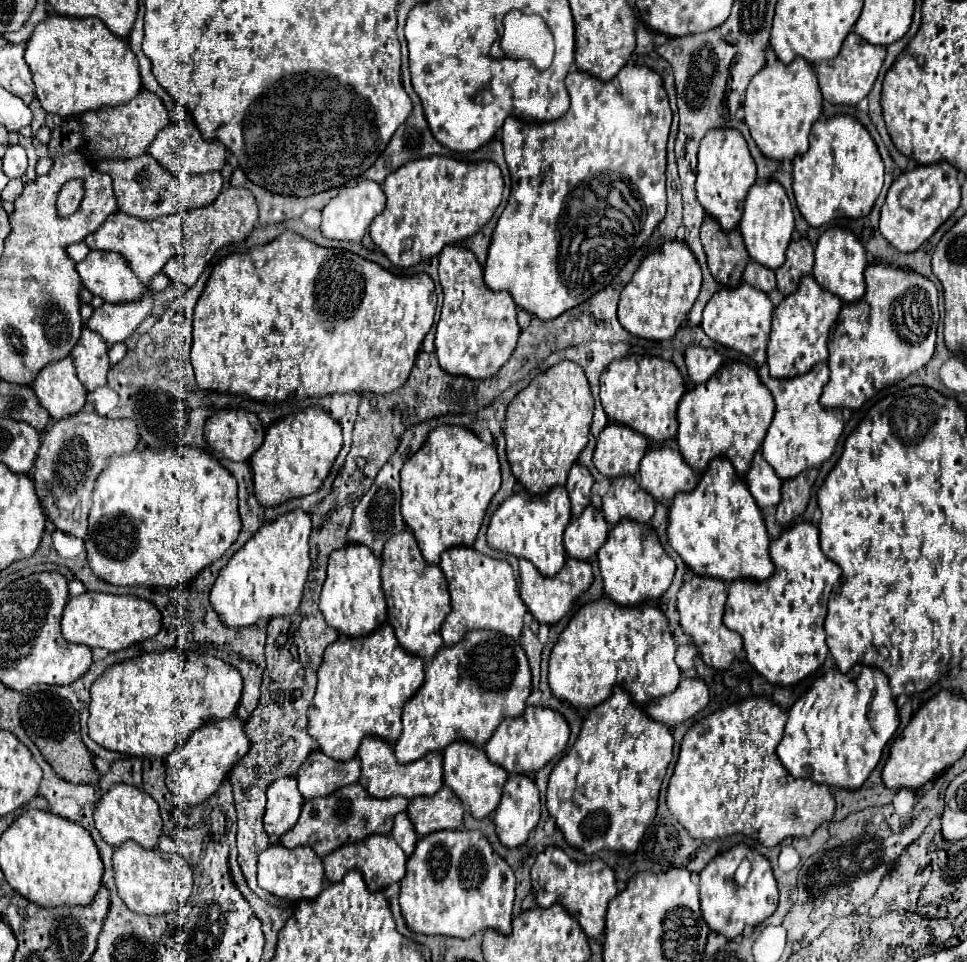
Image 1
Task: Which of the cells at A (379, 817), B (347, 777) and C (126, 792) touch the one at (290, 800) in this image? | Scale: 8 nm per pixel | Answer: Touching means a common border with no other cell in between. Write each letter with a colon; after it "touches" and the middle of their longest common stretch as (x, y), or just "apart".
A: touches (294, 824)
B: touches (298, 789)
C: apart

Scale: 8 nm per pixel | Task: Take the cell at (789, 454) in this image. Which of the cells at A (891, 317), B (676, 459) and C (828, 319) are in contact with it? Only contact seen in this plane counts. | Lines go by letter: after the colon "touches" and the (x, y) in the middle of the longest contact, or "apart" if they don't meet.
A: touches (822, 392)
B: apart
C: touches (791, 377)

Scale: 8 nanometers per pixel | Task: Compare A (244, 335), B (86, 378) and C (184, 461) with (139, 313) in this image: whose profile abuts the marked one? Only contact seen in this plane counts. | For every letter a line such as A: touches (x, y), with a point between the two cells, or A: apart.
A: apart
B: touches (97, 333)
C: apart

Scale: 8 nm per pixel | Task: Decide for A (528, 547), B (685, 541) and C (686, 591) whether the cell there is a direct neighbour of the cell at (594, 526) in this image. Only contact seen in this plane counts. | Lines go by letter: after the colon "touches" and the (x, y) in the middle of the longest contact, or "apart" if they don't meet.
A: touches (562, 538)
B: apart
C: apart

